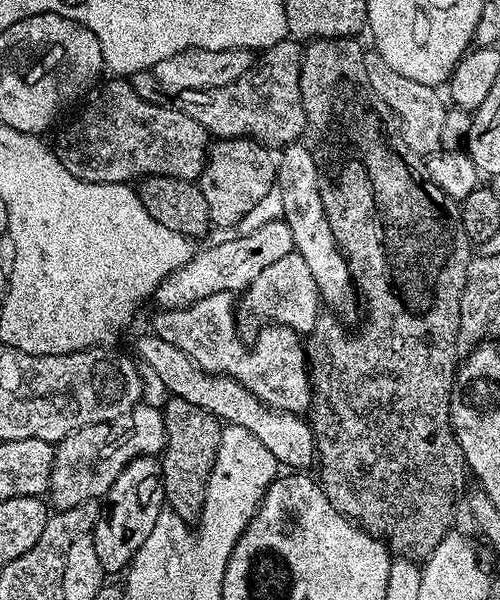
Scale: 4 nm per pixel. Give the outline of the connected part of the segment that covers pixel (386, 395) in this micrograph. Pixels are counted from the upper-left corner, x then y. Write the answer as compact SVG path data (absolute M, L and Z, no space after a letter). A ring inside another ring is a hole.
M342 36L341 38L325 38L324 40L315 38L310 41L303 48L303 61L301 62L301 102L305 110L305 118L307 119L306 135L311 136L309 139L309 147L315 165L319 171L319 193L321 194L321 202L325 206L325 216L329 218L329 226L333 230L333 238L337 238L339 249L343 251L344 256L347 257L347 265L351 271L351 279L355 281L356 289L361 293L361 300L367 303L367 321L360 326L359 332L351 333L345 325L342 324L340 317L335 314L320 314L317 322L313 326L313 330L306 337L305 347L307 349L307 358L309 361L309 371L311 373L311 407L309 409L309 423L311 425L311 433L315 436L315 450L317 453L317 479L319 487L323 489L325 498L329 498L329 502L334 506L341 515L346 516L348 520L359 525L364 532L370 536L376 536L378 540L382 540L387 545L388 549L396 557L405 560L414 560L422 562L426 560L427 556L433 554L433 550L445 538L448 532L452 531L455 520L455 503L459 500L459 491L463 488L463 483L469 480L469 469L467 467L467 460L463 457L461 446L455 437L455 427L451 424L451 388L455 384L455 374L457 371L457 356L455 360L455 352L459 348L459 323L461 322L461 296L465 290L465 282L469 274L469 266L473 259L473 245L469 234L465 234L465 226L461 222L461 214L459 213L460 205L451 196L447 196L438 186L429 178L429 170L427 169L424 157L413 154L413 150L409 150L409 146L405 146L405 138L401 138L401 126L399 119L393 114L393 110L389 110L389 106L385 106L385 102L377 94L377 90L373 90L373 86L369 86L369 74L365 74L365 58L363 57L365 48L364 45L359 45L358 39Z

